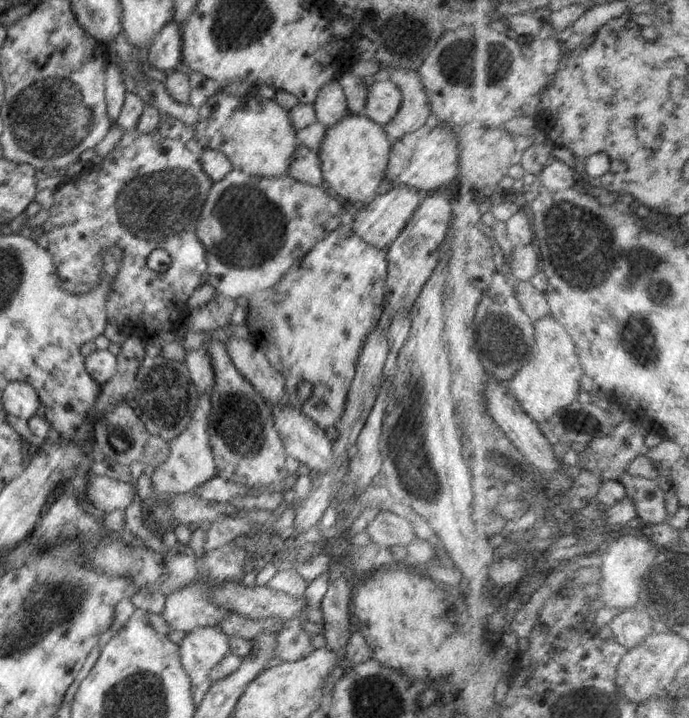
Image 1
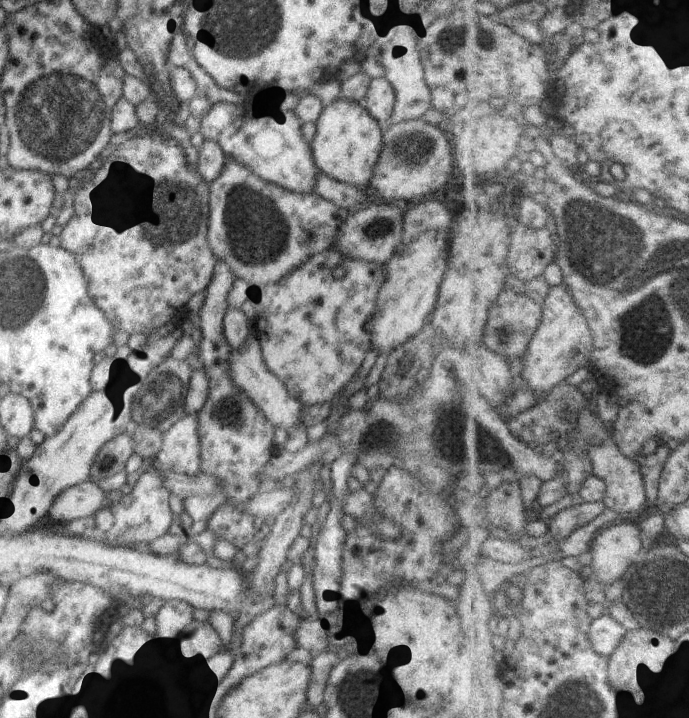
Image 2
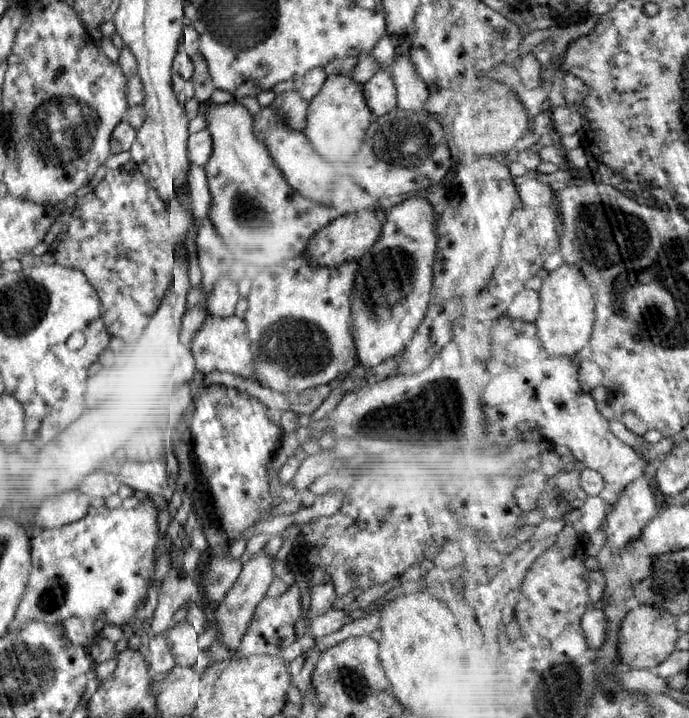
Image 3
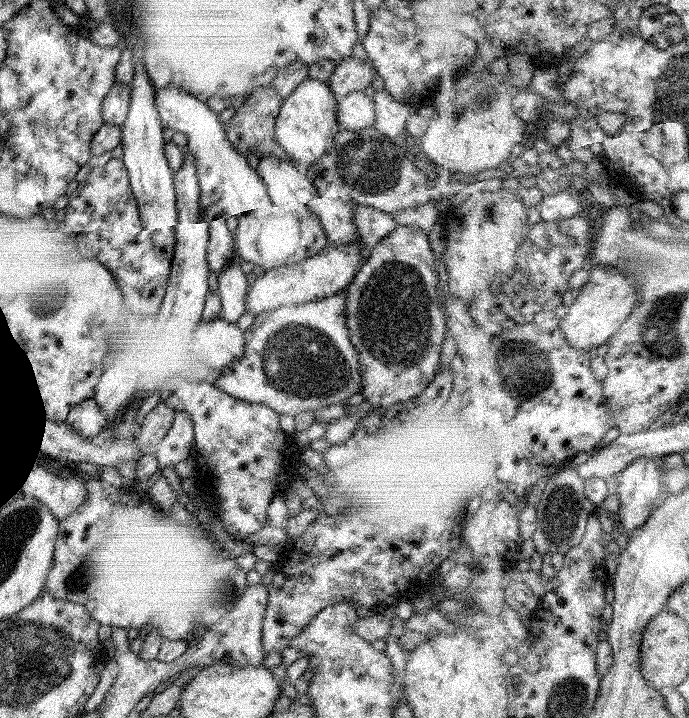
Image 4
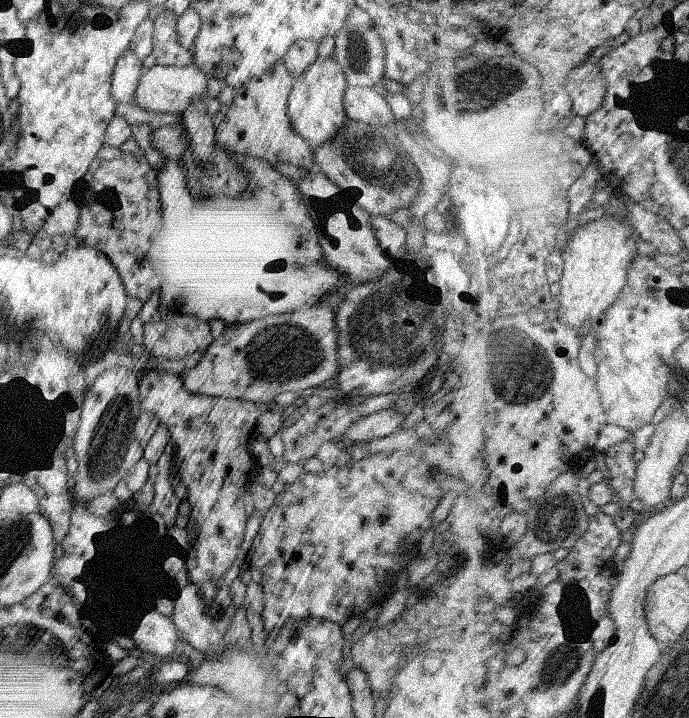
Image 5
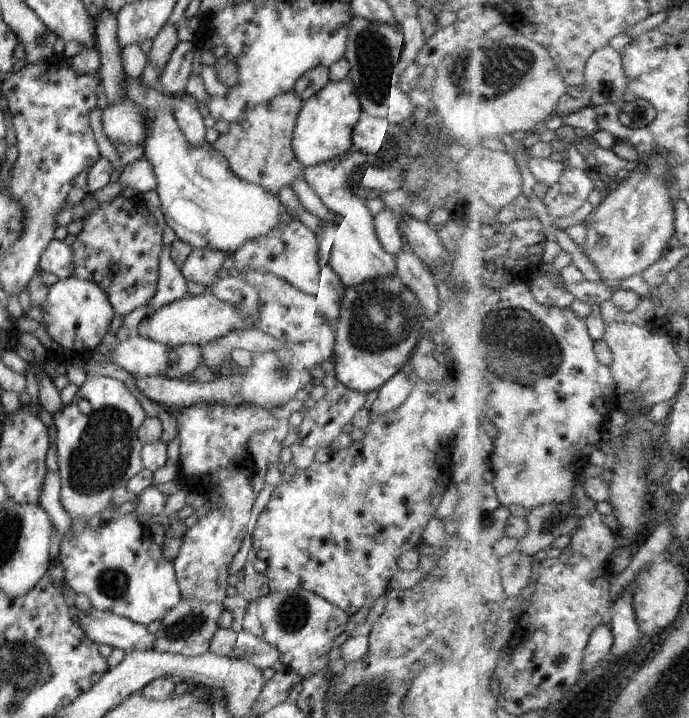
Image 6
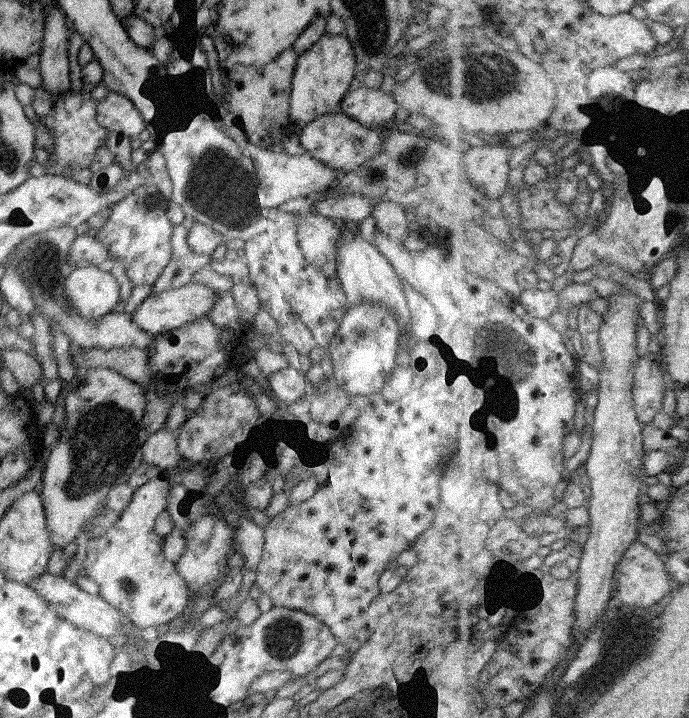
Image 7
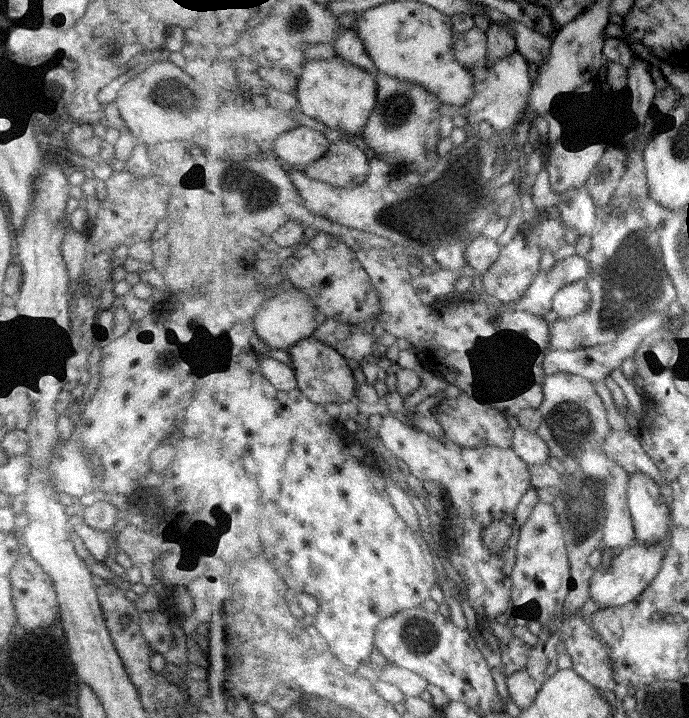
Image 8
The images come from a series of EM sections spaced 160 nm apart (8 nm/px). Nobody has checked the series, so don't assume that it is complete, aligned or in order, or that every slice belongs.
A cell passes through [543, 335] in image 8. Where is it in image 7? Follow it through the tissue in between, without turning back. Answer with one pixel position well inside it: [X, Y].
[165, 312]

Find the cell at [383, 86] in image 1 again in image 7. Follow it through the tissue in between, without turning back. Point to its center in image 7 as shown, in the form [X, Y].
[371, 107]

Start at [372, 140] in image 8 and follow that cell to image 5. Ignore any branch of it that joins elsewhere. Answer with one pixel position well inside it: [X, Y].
[259, 120]

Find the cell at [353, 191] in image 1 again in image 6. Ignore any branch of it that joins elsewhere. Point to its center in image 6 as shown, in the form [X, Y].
[324, 129]

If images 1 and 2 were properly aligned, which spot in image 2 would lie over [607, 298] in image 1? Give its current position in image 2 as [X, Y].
[622, 288]

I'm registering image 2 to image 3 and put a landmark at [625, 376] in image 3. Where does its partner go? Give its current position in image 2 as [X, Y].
[626, 388]

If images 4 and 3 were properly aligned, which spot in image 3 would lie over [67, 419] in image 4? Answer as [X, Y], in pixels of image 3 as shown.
[49, 435]

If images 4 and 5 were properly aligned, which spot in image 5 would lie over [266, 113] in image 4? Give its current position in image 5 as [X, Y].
[281, 97]

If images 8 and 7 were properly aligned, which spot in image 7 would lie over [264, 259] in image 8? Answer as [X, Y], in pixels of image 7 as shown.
[408, 237]

